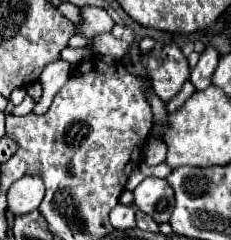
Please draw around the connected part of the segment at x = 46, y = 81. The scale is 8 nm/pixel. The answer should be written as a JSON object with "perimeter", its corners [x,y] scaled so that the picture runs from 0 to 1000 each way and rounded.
{"perimeter":[[[251,250],[251,258],[225,258],[190,283],[182,317],[173,317],[173,342],[182,342],[182,367],[190,367],[190,392],[173,408],[173,425],[156,433],[156,450],[139,458],[147,475],[199,475],[199,458],[216,450],[225,417],[234,417],[234,392],[294,342],[303,308],[312,308],[320,275],[277,258],[277,250]]]}

